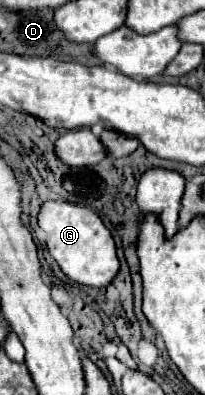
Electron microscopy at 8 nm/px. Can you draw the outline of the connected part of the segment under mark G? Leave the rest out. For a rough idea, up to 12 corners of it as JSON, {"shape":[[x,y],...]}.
{"shape":[[45,202],[39,226],[61,270],[105,288],[119,272],[99,214]]}

